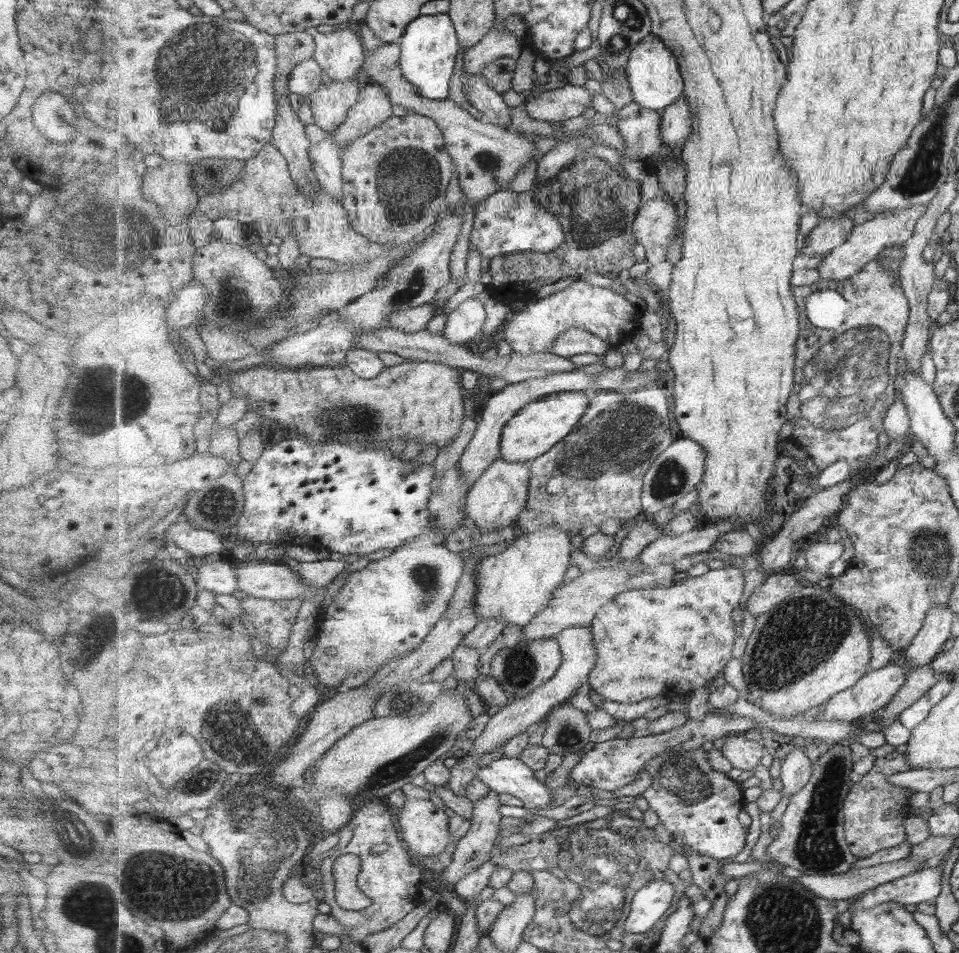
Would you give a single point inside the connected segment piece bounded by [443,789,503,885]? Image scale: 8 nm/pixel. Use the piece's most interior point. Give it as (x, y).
(474, 849)

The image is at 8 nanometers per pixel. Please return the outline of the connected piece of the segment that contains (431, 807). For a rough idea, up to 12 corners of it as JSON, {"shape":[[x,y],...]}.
{"shape":[[429,799],[394,809],[416,856],[439,856],[451,844],[450,817]]}

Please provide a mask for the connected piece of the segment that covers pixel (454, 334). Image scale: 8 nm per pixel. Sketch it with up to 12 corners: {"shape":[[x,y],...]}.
{"shape":[[469,297],[447,315],[442,334],[463,345],[483,330],[485,304]]}

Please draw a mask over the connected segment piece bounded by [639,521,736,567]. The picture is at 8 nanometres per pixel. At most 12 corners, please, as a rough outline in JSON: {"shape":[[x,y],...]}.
{"shape":[[716,521],[652,542],[639,556],[646,566],[709,553],[721,534],[736,528]]}

